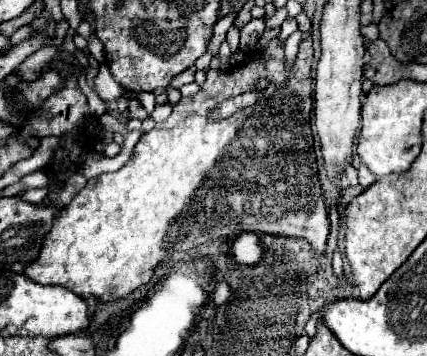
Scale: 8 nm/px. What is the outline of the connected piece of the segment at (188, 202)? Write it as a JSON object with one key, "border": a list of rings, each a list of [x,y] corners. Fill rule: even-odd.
{"border":[[[277,37],[270,41],[263,48],[263,51],[259,51],[257,57],[251,63],[247,63],[247,65],[243,65],[239,69],[231,69],[227,73],[219,73],[219,71],[213,71],[213,69],[207,71],[207,81],[201,85],[199,93],[195,93],[193,97],[181,97],[179,103],[173,107],[173,113],[169,115],[167,121],[157,123],[149,133],[143,133],[143,137],[135,145],[135,151],[133,151],[129,163],[125,167],[121,167],[115,173],[103,173],[103,175],[87,181],[85,189],[81,189],[71,199],[71,203],[53,221],[51,231],[43,239],[39,257],[31,263],[31,267],[25,267],[25,275],[29,279],[33,279],[35,283],[41,283],[41,285],[63,285],[63,287],[71,289],[75,295],[79,295],[83,299],[95,297],[99,303],[109,303],[109,301],[123,299],[123,297],[131,295],[133,291],[137,291],[141,285],[149,283],[153,279],[155,267],[161,261],[169,259],[175,251],[189,251],[189,249],[199,247],[199,245],[203,245],[203,243],[207,243],[211,239],[239,235],[243,231],[303,237],[303,239],[307,239],[311,243],[311,247],[317,253],[323,253],[325,251],[325,245],[327,245],[327,235],[329,235],[329,219],[327,219],[327,207],[325,207],[325,199],[323,199],[323,191],[321,191],[321,183],[319,183],[317,157],[315,157],[315,149],[313,149],[313,133],[311,133],[311,125],[309,125],[311,105],[313,105],[313,45],[311,45],[311,39],[303,39],[301,41],[297,61],[293,63],[291,69],[285,67],[284,44]],[[261,77],[265,77],[265,79],[271,81],[271,85],[267,89],[255,89],[253,87],[253,83],[259,81]],[[245,91],[257,91],[257,93],[261,93],[265,97],[263,103],[255,103],[255,107],[247,107],[247,109],[235,113],[233,117],[229,117],[227,121],[215,121],[215,123],[211,123],[207,119],[209,109],[213,109],[219,101],[231,99],[231,97],[241,95]]]}

